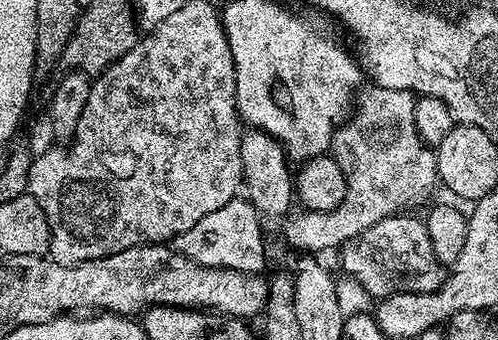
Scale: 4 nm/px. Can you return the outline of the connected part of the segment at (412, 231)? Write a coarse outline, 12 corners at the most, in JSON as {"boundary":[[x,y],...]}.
{"boundary":[[399,212],[341,247],[381,300],[432,292],[447,271],[425,221]]}

